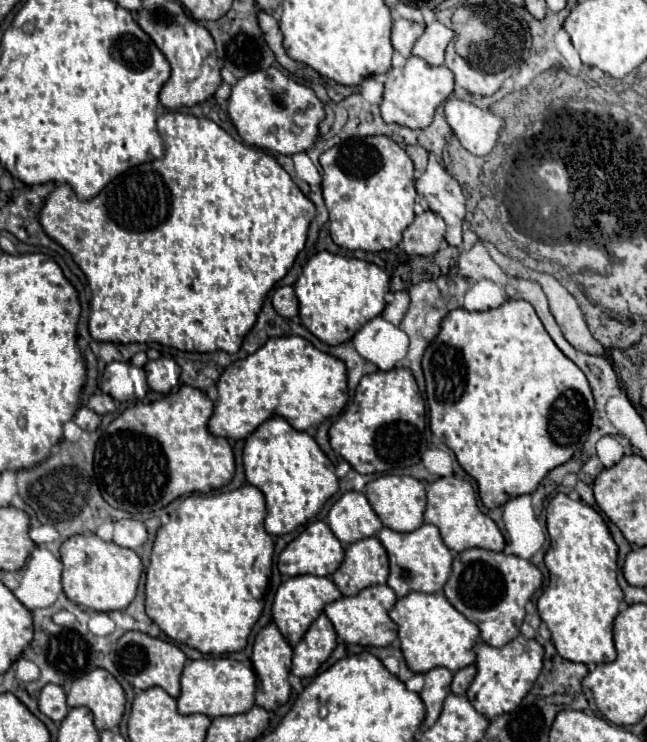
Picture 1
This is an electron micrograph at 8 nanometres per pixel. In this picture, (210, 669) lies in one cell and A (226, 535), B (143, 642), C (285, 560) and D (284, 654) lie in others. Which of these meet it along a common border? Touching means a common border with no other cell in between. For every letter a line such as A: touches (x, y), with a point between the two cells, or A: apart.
A: touches (218, 654)
B: touches (180, 679)
C: apart
D: touches (256, 682)

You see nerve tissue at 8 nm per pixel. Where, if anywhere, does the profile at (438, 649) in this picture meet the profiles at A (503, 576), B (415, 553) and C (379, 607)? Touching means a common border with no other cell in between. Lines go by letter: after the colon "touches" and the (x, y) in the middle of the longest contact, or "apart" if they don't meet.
A: touches (463, 614)
B: touches (419, 591)
C: touches (394, 621)

